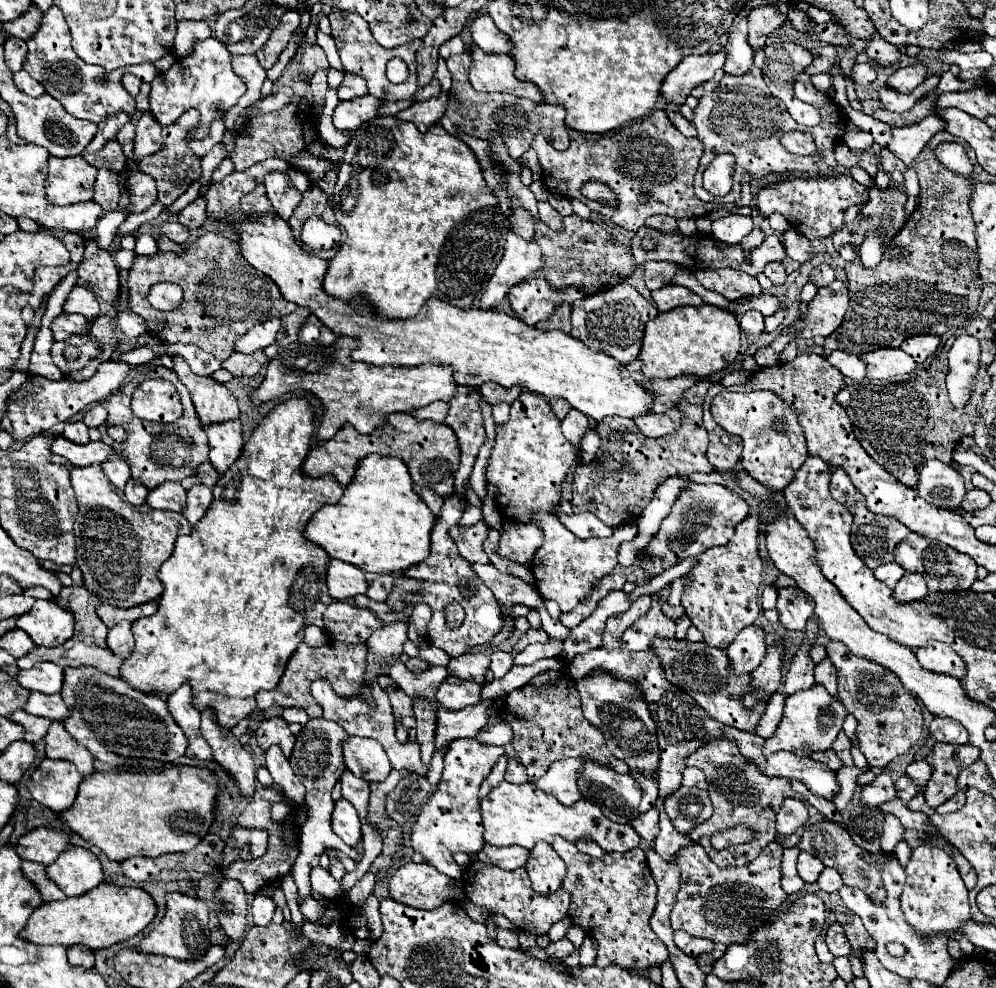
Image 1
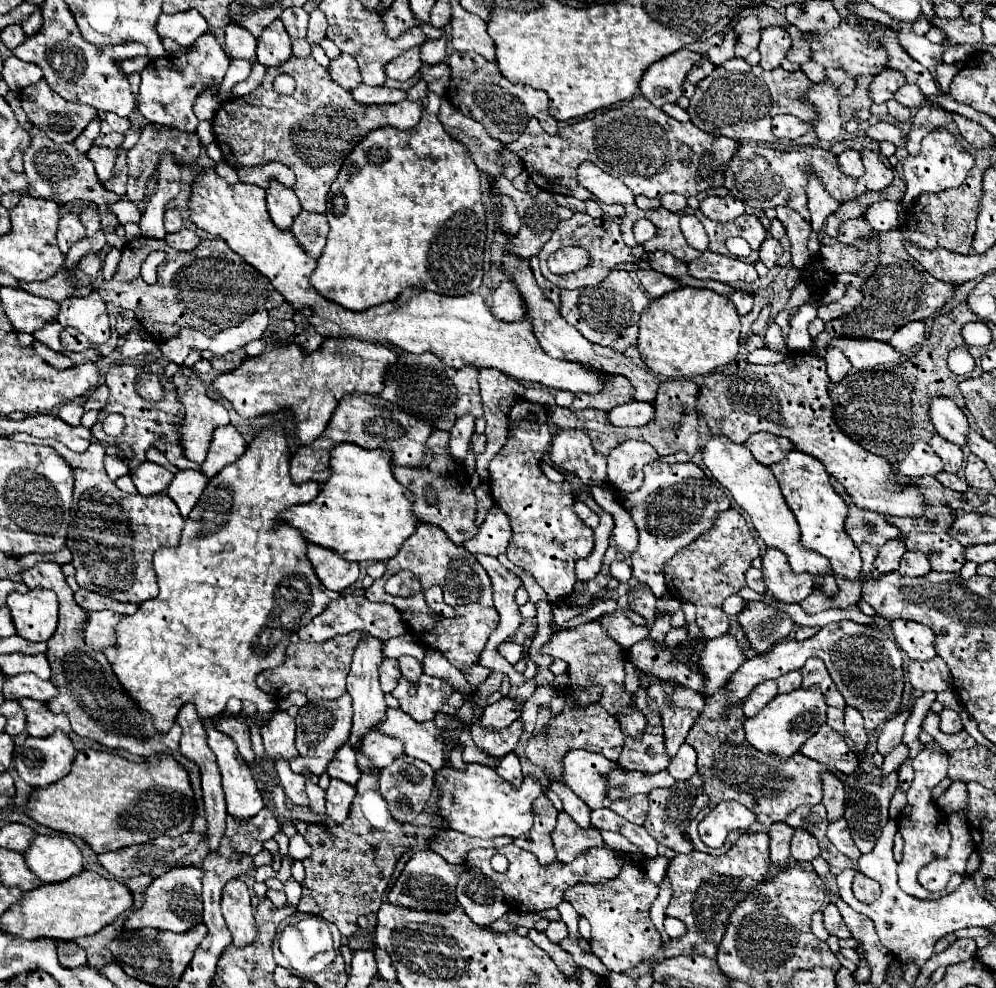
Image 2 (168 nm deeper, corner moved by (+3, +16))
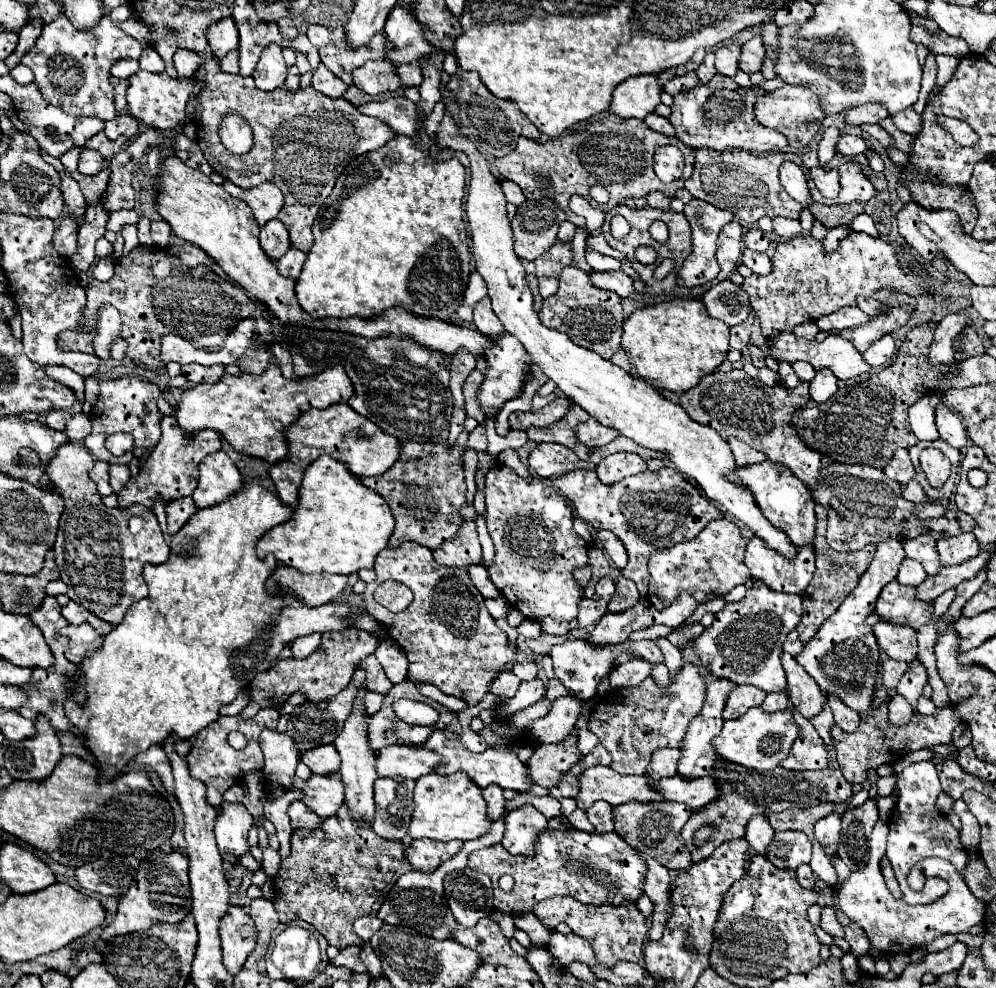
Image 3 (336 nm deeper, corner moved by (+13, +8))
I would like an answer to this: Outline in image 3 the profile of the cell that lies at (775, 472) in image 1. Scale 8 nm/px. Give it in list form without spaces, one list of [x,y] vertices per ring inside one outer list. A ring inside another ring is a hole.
[[[730,438],[728,444],[730,444],[730,448],[732,448],[732,454],[734,454],[738,466],[750,466],[750,464],[756,464],[756,462],[764,462],[764,460],[768,460],[768,456],[766,456],[764,452],[754,450],[754,448],[750,448],[748,444],[744,444],[744,442],[736,440],[736,438]]]

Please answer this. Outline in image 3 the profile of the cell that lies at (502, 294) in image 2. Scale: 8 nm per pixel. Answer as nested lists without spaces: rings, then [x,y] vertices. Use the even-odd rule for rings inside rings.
[[[488,296],[474,308],[474,324],[482,334],[488,334],[488,336],[500,336],[502,332],[506,332],[504,326],[500,324],[498,316],[492,310]]]

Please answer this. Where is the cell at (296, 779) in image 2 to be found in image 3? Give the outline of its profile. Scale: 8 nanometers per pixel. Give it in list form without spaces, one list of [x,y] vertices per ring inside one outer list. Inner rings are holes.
[[[292,802],[288,808],[290,824],[292,828],[316,828],[322,824],[322,820],[304,804],[304,802]]]

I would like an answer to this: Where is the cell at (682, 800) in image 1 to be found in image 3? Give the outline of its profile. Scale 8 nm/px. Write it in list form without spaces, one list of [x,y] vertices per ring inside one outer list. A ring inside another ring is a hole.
[[[626,802],[614,808],[614,818],[616,818],[616,834],[620,838],[624,838],[634,850],[638,852],[646,852],[648,856],[652,856],[656,862],[664,864],[668,870],[684,870],[692,864],[690,860],[690,852],[684,848],[684,844],[680,842],[680,830],[682,826],[688,822],[688,818],[692,816],[692,808],[688,808],[686,804],[680,802]]]

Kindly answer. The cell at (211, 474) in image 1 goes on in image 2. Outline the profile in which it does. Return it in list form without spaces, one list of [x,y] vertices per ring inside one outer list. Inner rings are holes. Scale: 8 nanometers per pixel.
[[[156,440],[154,448],[158,448],[168,458],[168,462],[174,464],[178,470],[188,470],[190,468],[190,460],[186,460],[182,456],[182,448],[178,444],[172,444],[168,440]]]

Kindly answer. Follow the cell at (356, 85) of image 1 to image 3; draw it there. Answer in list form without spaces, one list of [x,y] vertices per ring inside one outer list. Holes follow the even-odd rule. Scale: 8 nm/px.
[[[320,64],[320,68],[316,68],[314,78],[312,78],[312,86],[318,92],[322,92],[322,94],[326,94],[326,96],[330,96],[334,100],[342,98],[344,92],[348,90],[348,86],[338,76],[334,76],[332,72],[328,72],[328,68],[324,68],[324,64]]]

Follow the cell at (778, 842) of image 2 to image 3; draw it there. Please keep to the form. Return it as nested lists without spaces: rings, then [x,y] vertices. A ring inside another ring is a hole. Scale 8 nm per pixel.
[[[754,816],[748,822],[748,832],[746,832],[746,840],[752,846],[752,850],[760,856],[766,856],[766,848],[770,846],[774,836],[774,830],[770,826],[770,822],[766,820],[766,816]]]

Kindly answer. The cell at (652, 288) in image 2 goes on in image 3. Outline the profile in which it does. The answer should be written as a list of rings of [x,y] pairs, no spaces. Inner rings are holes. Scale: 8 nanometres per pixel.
[[[616,270],[616,272],[594,272],[590,276],[590,280],[592,280],[592,284],[598,284],[598,288],[616,292],[620,298],[628,298],[628,296],[636,294],[634,280],[628,274],[624,274],[622,270]]]

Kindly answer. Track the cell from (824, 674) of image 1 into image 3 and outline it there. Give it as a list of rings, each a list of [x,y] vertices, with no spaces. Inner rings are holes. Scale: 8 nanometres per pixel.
[[[782,652],[782,664],[788,678],[788,696],[792,706],[806,718],[812,718],[824,710],[826,696],[820,692],[820,686],[814,682],[814,678],[800,666],[796,660]]]

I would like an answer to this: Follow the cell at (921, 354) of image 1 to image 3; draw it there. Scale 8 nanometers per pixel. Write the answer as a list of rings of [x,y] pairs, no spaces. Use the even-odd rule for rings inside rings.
[[[888,334],[888,336],[882,336],[880,340],[876,340],[876,344],[872,344],[862,356],[864,356],[864,360],[868,360],[870,366],[884,366],[892,360],[896,350],[898,350],[898,342],[892,334]]]

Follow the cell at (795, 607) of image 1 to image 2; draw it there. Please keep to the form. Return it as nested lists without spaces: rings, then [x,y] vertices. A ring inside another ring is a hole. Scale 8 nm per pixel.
[[[766,548],[762,554],[762,578],[766,582],[768,592],[784,604],[798,604],[814,590],[812,576],[798,576],[790,572],[790,564],[786,564],[786,554],[776,548]]]

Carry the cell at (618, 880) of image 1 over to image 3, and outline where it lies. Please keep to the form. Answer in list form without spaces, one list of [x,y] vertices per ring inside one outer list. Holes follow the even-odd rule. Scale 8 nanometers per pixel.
[[[556,896],[540,902],[534,908],[534,914],[542,920],[544,926],[554,928],[554,924],[566,922],[576,936],[582,936],[590,942],[594,956],[602,968],[614,968],[618,962],[638,962],[644,954],[644,944],[648,940],[648,924],[646,916],[638,910],[634,902],[624,904],[602,904],[602,906],[590,906],[582,904],[572,896]]]

